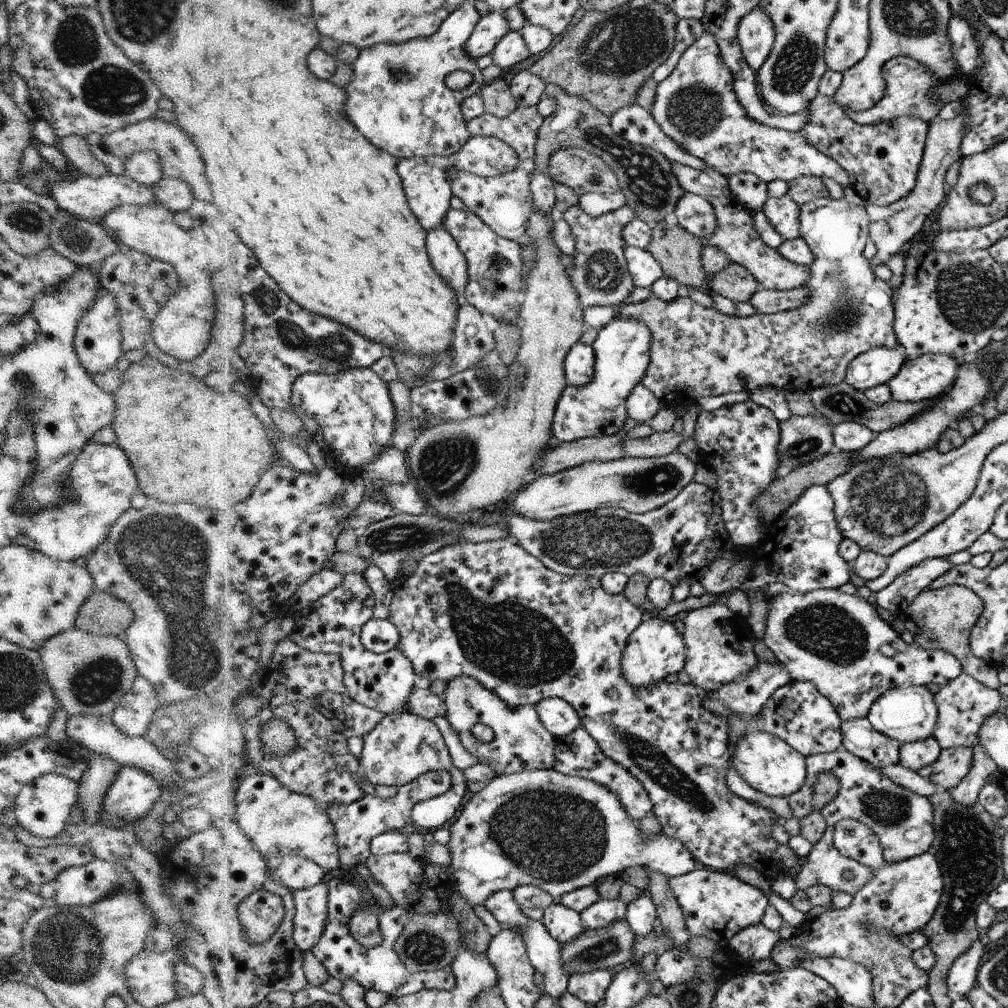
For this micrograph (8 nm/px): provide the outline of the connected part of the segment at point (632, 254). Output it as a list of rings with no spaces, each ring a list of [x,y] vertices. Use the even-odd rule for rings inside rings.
[[[626,246],[625,257],[633,280],[640,288],[651,288],[656,280],[666,276],[660,263],[647,249],[638,248],[638,246]]]

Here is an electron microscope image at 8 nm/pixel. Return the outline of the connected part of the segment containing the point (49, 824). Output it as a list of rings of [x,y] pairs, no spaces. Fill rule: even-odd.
[[[58,773],[44,774],[30,780],[15,800],[14,816],[18,824],[36,838],[55,838],[66,828],[68,816],[78,800],[79,788],[79,782]]]

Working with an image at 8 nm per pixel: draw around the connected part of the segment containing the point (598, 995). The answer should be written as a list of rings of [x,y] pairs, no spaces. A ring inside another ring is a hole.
[[[594,970],[588,974],[572,974],[569,976],[568,990],[586,1004],[596,1004],[605,997],[612,984],[613,970]]]

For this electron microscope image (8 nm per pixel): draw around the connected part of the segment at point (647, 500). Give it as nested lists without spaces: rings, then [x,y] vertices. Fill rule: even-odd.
[[[674,451],[660,457],[624,457],[610,462],[584,462],[582,466],[569,468],[551,475],[538,475],[520,491],[503,503],[514,512],[528,516],[530,520],[552,520],[560,516],[592,512],[598,508],[623,508],[632,513],[646,513],[674,500],[680,491],[694,481],[694,463],[682,453]]]

